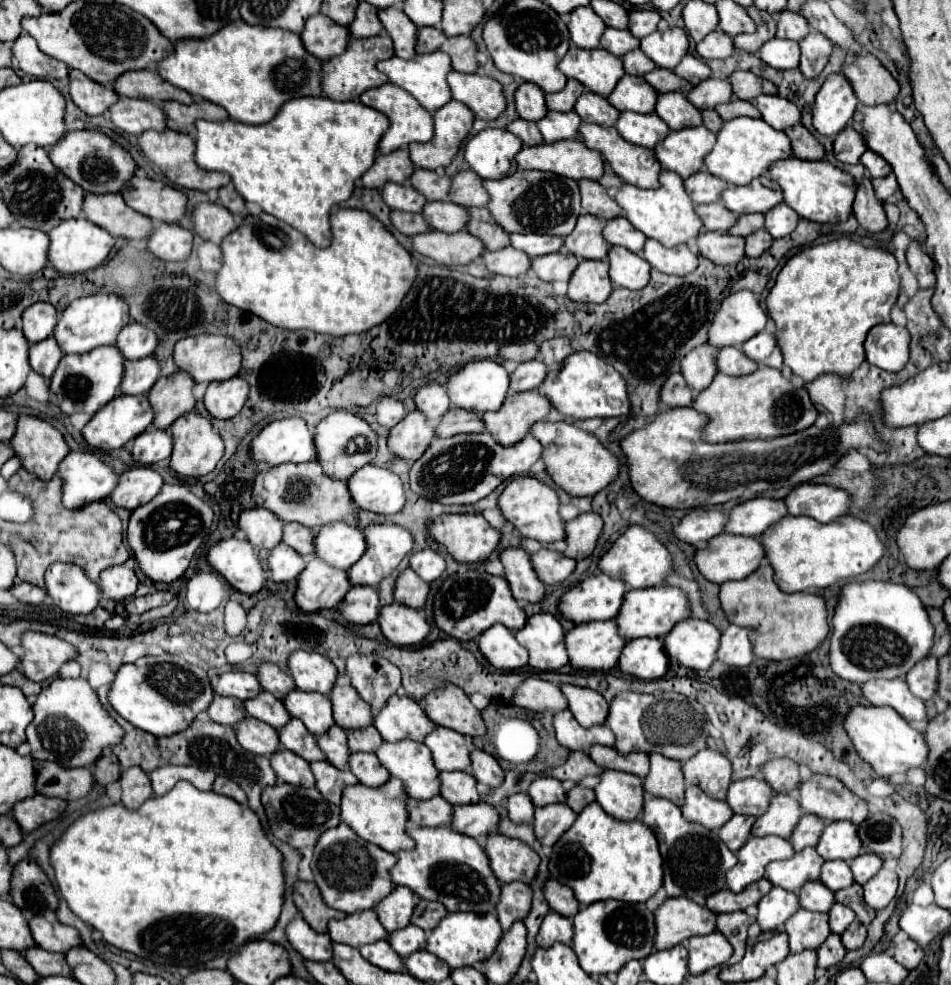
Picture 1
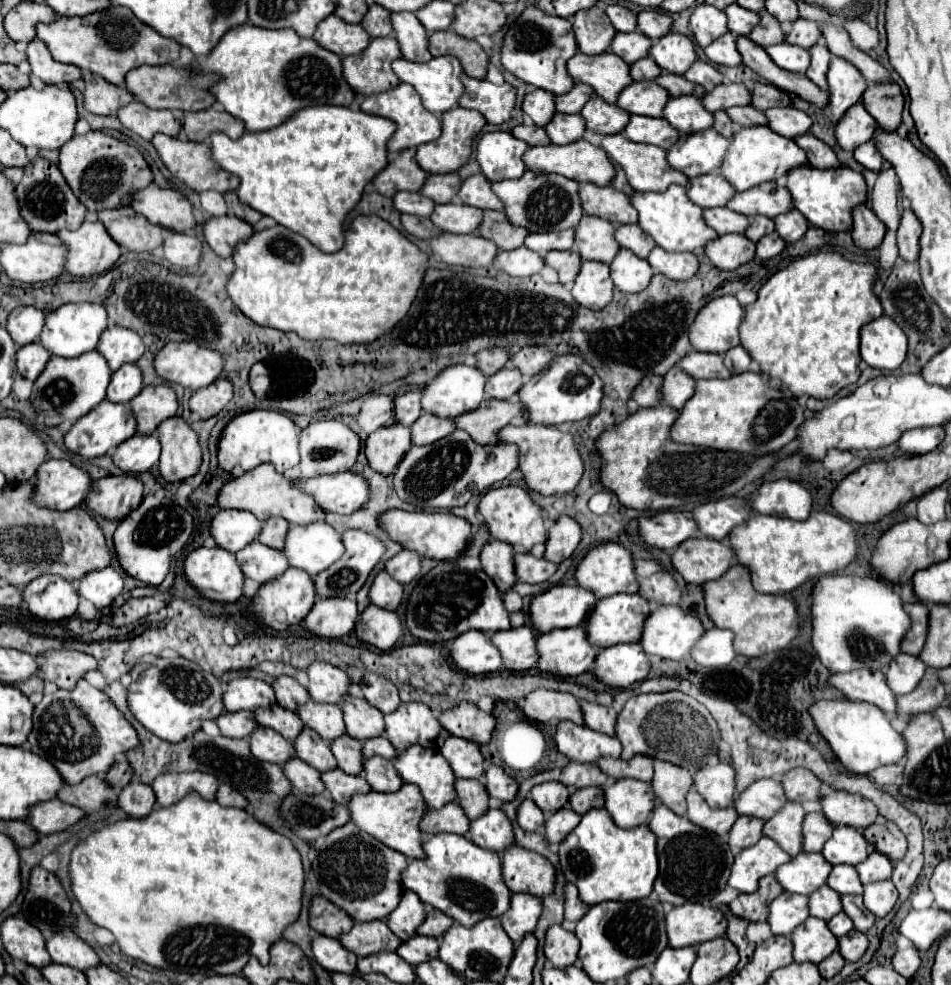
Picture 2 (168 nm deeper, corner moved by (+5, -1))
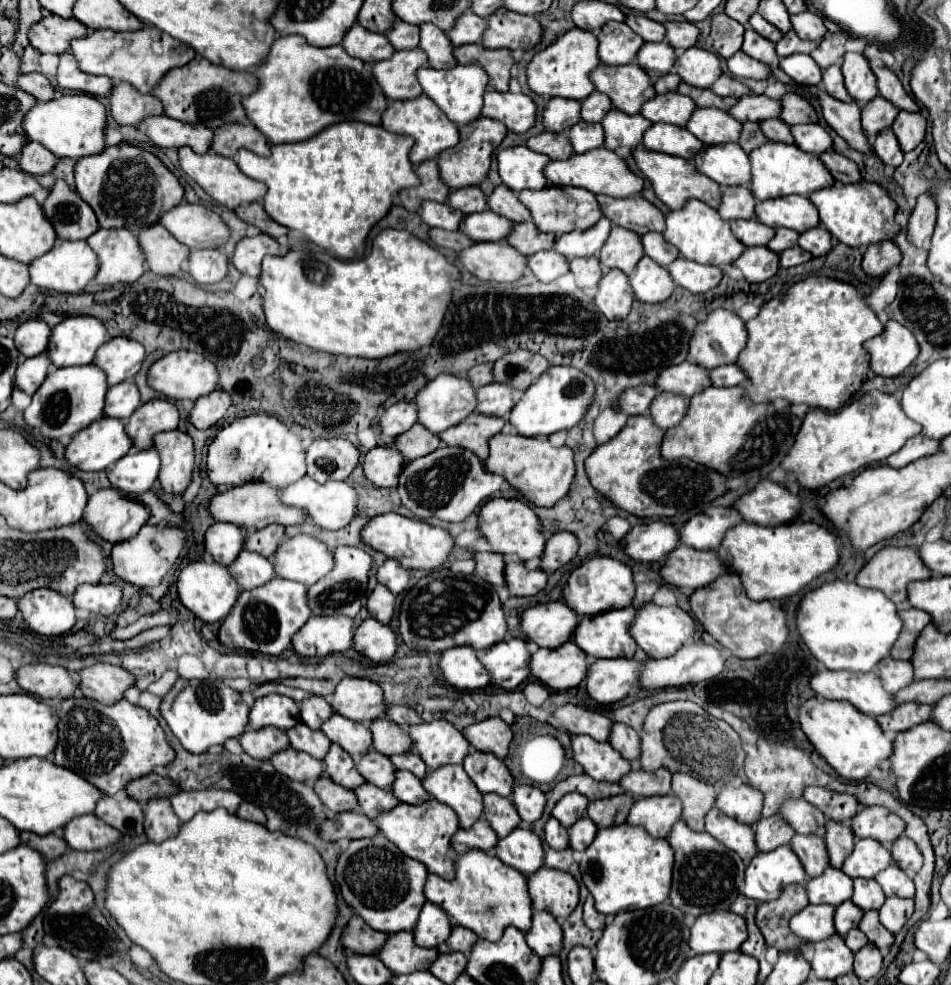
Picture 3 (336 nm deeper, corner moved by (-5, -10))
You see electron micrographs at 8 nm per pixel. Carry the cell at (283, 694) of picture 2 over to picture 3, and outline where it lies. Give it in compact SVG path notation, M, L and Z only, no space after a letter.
M317 695L301 701L299 709L301 709L301 719L311 729L321 729L321 725L329 719L329 715L335 713L333 707L325 701L325 697L317 697Z

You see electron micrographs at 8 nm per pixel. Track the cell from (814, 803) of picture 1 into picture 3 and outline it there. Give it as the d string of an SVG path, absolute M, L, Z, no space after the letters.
M865 807L853 817L855 837L871 837L879 843L893 843L905 831L905 823L899 815L887 807Z

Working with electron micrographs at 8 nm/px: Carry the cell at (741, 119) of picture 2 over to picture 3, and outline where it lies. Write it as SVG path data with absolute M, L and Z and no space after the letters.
M767 119L763 123L759 123L765 137L769 141L781 141L781 143L793 143L793 135L791 135L791 127L787 123L783 123L781 119Z

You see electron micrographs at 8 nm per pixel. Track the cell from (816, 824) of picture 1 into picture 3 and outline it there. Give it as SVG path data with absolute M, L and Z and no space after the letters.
M827 821L825 843L829 849L829 857L831 857L831 867L841 869L843 859L847 859L847 855L851 855L851 851L853 851L853 841L855 841L855 835L853 835L849 823Z

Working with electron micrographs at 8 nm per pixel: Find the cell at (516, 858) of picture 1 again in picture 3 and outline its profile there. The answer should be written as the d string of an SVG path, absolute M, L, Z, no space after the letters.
M541 867L529 877L529 895L537 911L549 911L559 921L577 907L579 885L565 871Z

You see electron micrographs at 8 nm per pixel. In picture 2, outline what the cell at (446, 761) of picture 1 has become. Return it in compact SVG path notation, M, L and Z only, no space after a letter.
M449 736L439 752L449 762L457 778L479 778L485 772L485 762L479 752L479 746L469 740Z

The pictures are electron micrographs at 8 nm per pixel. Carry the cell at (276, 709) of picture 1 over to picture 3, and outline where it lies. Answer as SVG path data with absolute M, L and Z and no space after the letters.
M305 723L293 727L291 731L287 731L287 735L293 749L305 751L319 761L323 761L323 755L327 755L327 747L331 745L331 741L327 739L327 735L323 735L323 731L313 731Z

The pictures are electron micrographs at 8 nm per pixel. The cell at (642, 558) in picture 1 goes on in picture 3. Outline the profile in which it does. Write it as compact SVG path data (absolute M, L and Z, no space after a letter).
M593 557L569 575L569 579L565 581L561 599L573 611L577 611L579 617L585 617L585 615L599 615L609 609L623 609L631 605L633 595L635 595L633 573L625 563L611 557Z

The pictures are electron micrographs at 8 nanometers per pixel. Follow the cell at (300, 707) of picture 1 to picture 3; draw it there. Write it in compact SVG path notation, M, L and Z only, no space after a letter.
M333 715L327 723L323 723L321 731L337 745L341 745L351 757L361 757L371 749L371 731L367 725L345 719L341 715Z

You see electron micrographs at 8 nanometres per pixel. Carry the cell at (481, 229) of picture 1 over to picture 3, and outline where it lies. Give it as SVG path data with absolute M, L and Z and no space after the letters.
M525 221L525 223L517 223L511 231L511 235L507 237L509 245L519 249L523 255L531 257L541 249L551 249L555 243L555 235L547 235L543 231L537 231L535 223Z

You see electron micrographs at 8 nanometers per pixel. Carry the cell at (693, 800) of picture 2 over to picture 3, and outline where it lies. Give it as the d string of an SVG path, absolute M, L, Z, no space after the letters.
M711 809L705 817L705 831L711 833L719 843L735 851L741 859L753 859L757 855L755 831L751 825L737 823L735 819L723 815L719 809Z

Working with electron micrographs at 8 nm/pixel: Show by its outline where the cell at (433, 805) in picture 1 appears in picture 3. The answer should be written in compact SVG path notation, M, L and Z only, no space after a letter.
M479 819L471 829L459 829L455 833L453 849L457 853L465 853L471 849L491 851L491 849L495 849L497 841L499 841L499 837L495 835L495 831L491 831L491 825L487 823L487 819Z

